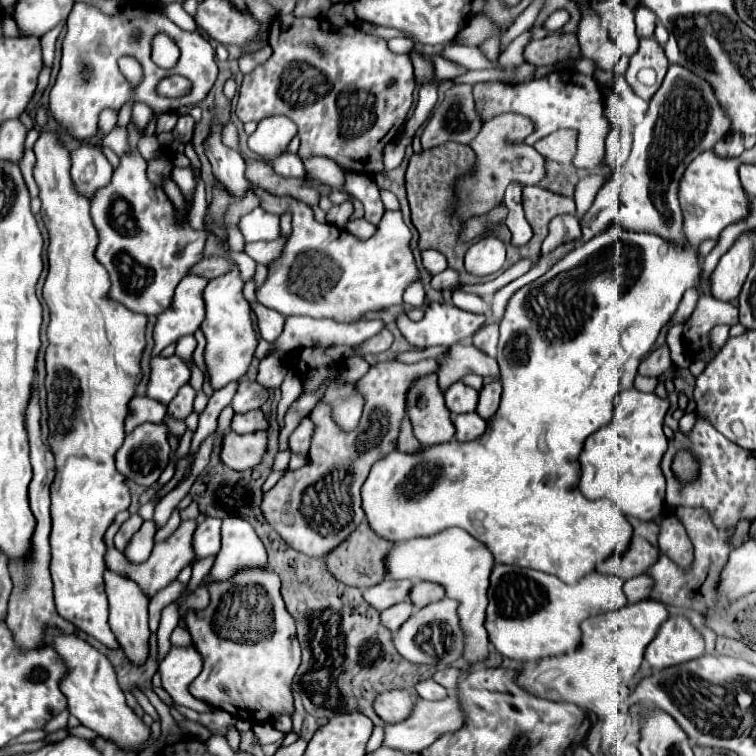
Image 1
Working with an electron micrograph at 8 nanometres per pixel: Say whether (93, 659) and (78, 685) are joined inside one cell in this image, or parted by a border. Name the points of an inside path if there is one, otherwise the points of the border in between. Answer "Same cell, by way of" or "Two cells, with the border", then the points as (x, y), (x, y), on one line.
Same cell, by way of (89, 673)

